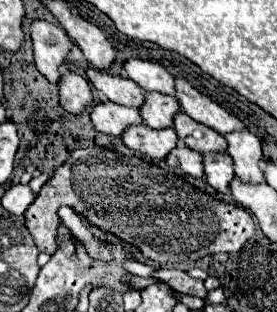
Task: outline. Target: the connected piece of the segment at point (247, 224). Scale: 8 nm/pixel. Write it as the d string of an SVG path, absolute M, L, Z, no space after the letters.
M77 148L71 152L69 160L57 168L57 172L43 184L37 200L25 212L25 226L35 238L35 244L41 252L53 254L57 250L57 230L61 218L57 210L61 206L75 208L89 224L109 232L123 242L141 250L141 254L159 264L185 264L195 262L207 254L217 252L239 252L243 244L253 236L255 224L251 214L245 208L239 208L235 202L225 202L205 194L203 190L189 184L179 176L177 170L149 162L137 154L119 154L111 148Z

